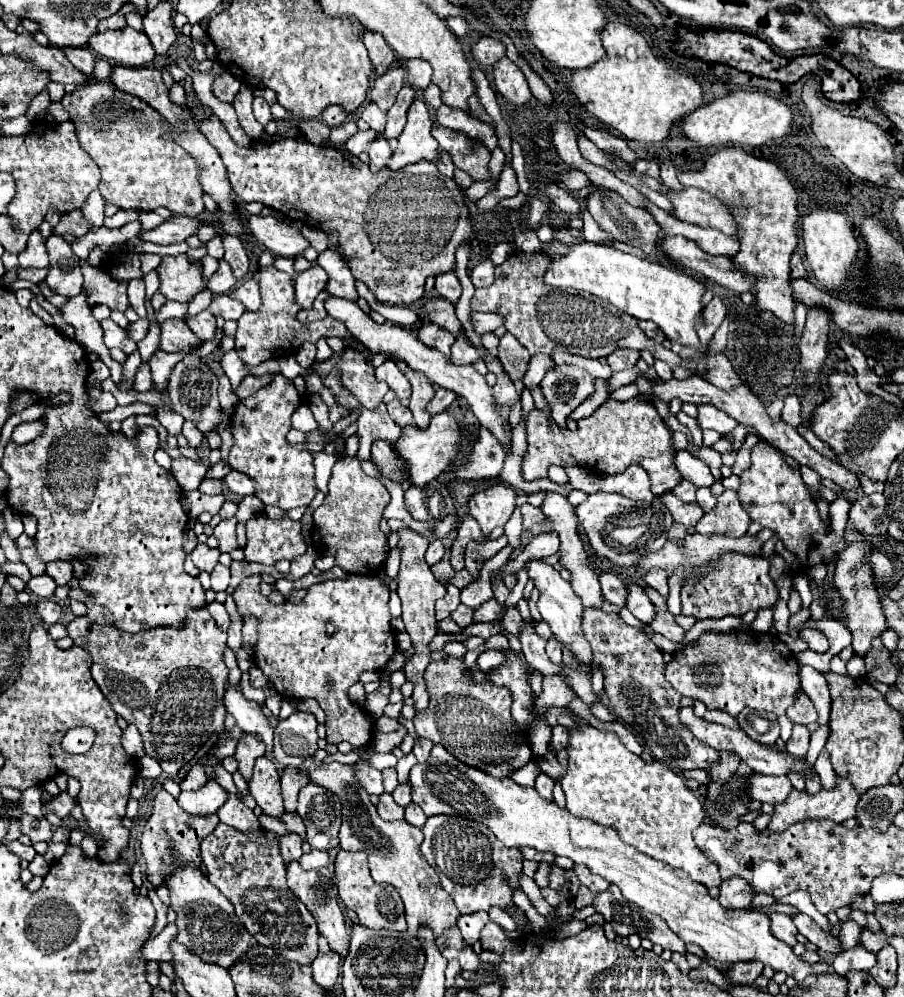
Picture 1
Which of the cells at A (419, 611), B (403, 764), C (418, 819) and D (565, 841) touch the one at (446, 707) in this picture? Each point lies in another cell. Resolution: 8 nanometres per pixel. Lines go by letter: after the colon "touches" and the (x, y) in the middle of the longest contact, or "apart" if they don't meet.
A: touches (425, 687)
B: apart
C: apart
D: touches (470, 765)

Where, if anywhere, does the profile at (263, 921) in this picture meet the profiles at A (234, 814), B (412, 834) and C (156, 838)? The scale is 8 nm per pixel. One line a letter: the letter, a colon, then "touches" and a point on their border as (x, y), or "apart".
A: touches (238, 829)
B: apart
C: touches (201, 842)

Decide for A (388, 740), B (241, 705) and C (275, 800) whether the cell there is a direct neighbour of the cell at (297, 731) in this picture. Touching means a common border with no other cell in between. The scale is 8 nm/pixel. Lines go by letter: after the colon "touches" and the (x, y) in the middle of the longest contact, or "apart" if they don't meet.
A: apart
B: touches (272, 741)
C: touches (275, 763)

